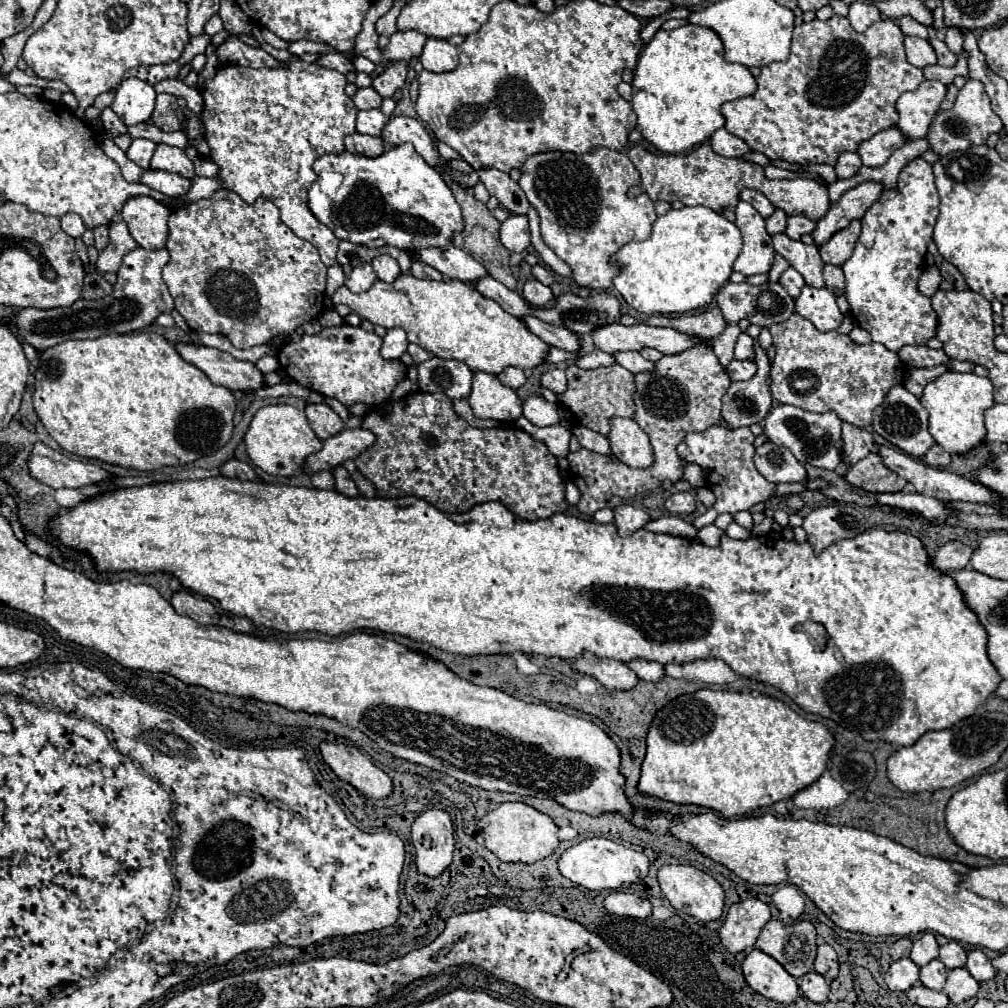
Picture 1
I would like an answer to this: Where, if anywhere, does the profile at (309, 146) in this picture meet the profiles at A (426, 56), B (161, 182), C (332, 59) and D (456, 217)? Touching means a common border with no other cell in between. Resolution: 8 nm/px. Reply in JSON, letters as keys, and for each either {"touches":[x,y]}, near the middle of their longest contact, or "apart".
{"A":"apart","B":{"touches":[188,190]},"C":{"touches":[330,69]},"D":{"touches":[310,186]}}

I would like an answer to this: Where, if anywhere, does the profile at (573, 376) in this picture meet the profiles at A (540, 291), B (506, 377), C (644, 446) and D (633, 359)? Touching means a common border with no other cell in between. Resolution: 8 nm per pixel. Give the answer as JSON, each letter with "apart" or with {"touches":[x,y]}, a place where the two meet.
{"A":"apart","B":"apart","C":{"touches":[619,416]},"D":{"touches":[624,367]}}

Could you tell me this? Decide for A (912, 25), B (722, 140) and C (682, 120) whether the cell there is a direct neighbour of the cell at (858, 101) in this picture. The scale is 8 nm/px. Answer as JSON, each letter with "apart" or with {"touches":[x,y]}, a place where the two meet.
{"A":{"touches":[900,29]},"B":{"touches":[738,137]},"C":{"touches":[737,99]}}

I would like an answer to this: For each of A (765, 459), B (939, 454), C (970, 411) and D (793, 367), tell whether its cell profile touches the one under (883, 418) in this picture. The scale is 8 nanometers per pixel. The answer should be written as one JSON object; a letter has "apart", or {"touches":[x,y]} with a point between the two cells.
{"A":"apart","B":{"touches":[928,449]},"C":{"touches":[927,420]},"D":{"touches":[882,402]}}

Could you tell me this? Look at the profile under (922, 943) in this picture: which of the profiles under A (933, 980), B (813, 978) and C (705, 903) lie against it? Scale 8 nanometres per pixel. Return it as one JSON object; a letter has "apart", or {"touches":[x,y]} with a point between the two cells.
{"A":{"touches":[928,962]},"B":"apart","C":"apart"}

